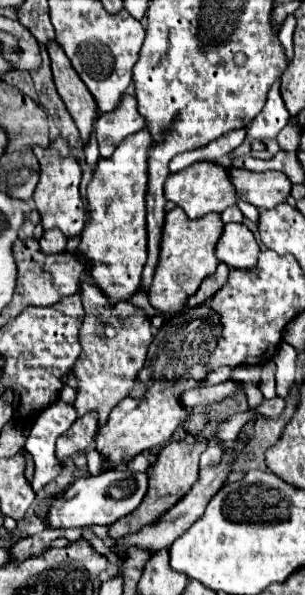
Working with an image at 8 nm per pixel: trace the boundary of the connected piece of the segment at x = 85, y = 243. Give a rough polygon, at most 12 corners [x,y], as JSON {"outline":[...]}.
{"outline":[[150,129],[100,159],[78,251],[110,301],[140,289]]}

